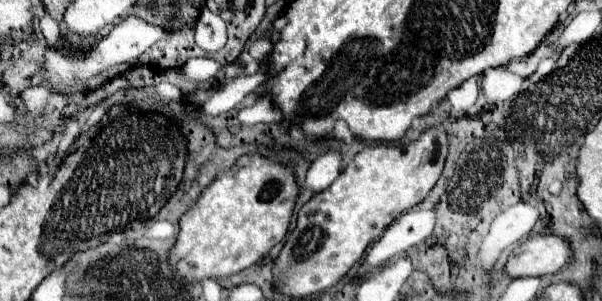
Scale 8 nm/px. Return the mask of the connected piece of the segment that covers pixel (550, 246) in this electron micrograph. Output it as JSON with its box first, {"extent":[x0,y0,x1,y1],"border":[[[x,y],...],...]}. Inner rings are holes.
{"extent":[507,234,573,278],"border":[[[537,234],[527,238],[507,260],[507,274],[511,278],[557,274],[573,256],[571,244],[559,234]]]}

